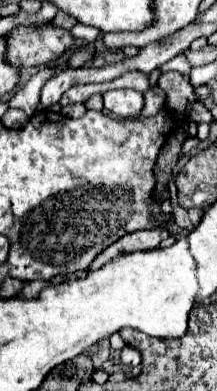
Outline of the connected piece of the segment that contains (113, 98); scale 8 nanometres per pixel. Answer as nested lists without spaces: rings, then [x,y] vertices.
[[[114,89],[104,93],[104,107],[120,117],[138,115],[144,107],[144,97],[132,89]]]

